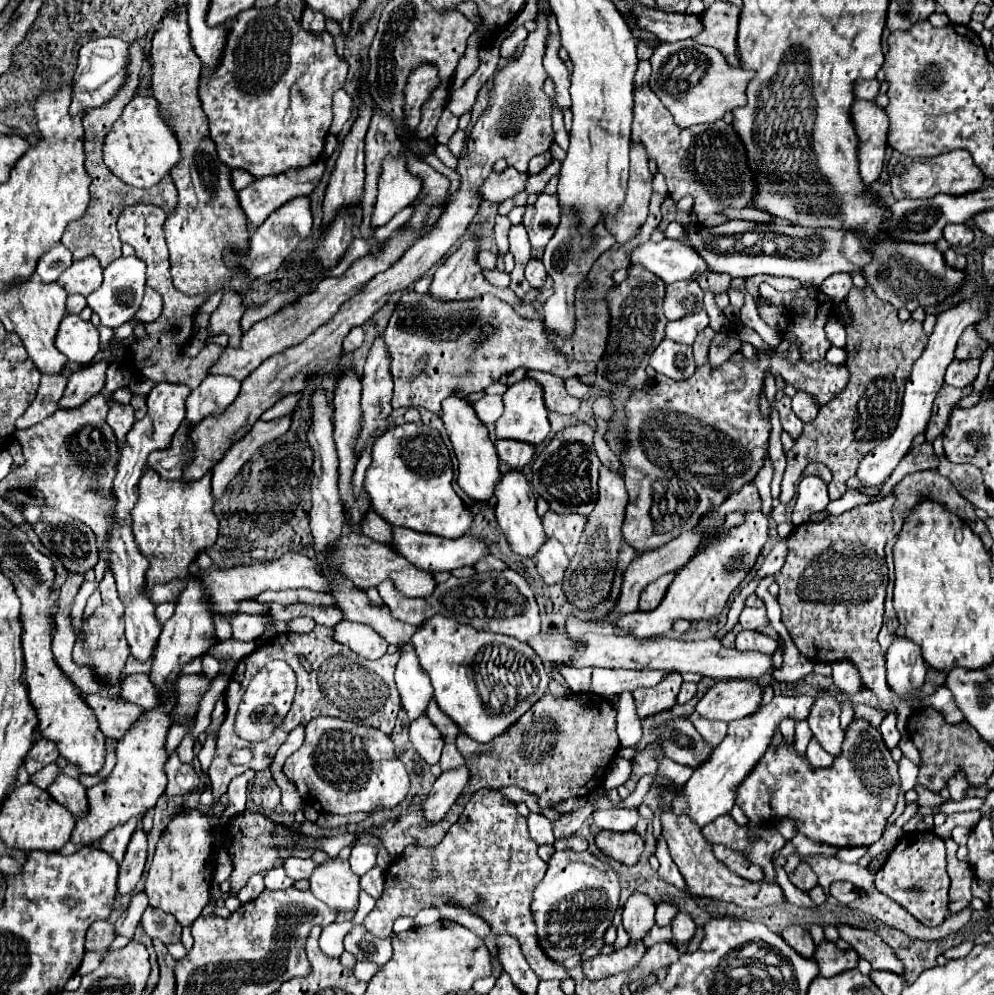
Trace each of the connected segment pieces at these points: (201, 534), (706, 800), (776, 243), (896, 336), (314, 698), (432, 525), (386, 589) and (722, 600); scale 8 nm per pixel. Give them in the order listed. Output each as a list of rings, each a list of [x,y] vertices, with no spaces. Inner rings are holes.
[[[145,471],[139,481],[139,501],[133,509],[133,533],[135,541],[143,555],[149,559],[149,569],[145,573],[149,587],[153,583],[167,583],[169,579],[181,579],[181,575],[189,575],[189,565],[197,559],[203,549],[209,549],[217,541],[219,521],[213,513],[213,497],[211,497],[211,475],[205,475],[199,481],[183,483],[183,481],[163,481],[155,471]]]
[[[775,695],[769,705],[763,705],[761,711],[757,711],[757,715],[753,715],[753,719],[741,719],[741,721],[729,723],[727,737],[713,751],[713,755],[709,757],[709,761],[703,763],[699,769],[695,769],[693,775],[691,775],[691,779],[683,785],[681,793],[677,795],[677,799],[673,803],[675,813],[691,815],[691,819],[699,827],[711,823],[719,815],[729,813],[731,807],[735,805],[735,791],[737,791],[739,783],[761,761],[761,757],[765,755],[765,751],[767,751],[767,747],[769,747],[769,743],[771,743],[771,739],[773,739],[779,723],[783,719],[793,719],[795,723],[797,721],[805,721],[809,717],[813,701],[815,699],[807,697],[807,695],[799,695],[799,697]]]
[[[729,219],[713,229],[685,229],[681,223],[671,221],[665,237],[691,245],[711,273],[729,273],[731,277],[791,277],[805,287],[819,287],[833,273],[859,271],[861,265],[871,261],[871,253],[865,251],[859,235],[843,229],[811,229],[789,223],[753,223],[741,219]]]
[[[853,287],[851,293],[847,295],[847,305],[849,305],[851,317],[853,317],[853,323],[847,325],[847,347],[845,347],[849,353],[847,367],[849,367],[851,379],[849,379],[845,391],[841,391],[841,395],[837,395],[837,399],[833,399],[833,403],[827,403],[825,407],[821,407],[817,419],[803,427],[801,437],[795,441],[793,449],[787,453],[787,469],[783,474],[779,496],[782,503],[788,503],[794,497],[796,484],[798,484],[805,465],[809,465],[813,461],[821,463],[821,451],[823,451],[823,465],[827,465],[833,475],[832,481],[827,484],[830,500],[837,500],[844,495],[847,491],[846,481],[855,475],[859,461],[873,447],[877,447],[877,443],[887,439],[889,433],[893,433],[893,427],[897,427],[897,419],[901,413],[903,389],[909,379],[909,371],[927,345],[927,335],[923,331],[923,325],[913,319],[901,321],[897,317],[897,309],[893,305],[877,299],[873,295],[871,287],[867,287],[865,291]]]
[[[317,625],[307,635],[299,635],[299,633],[291,633],[291,631],[289,633],[281,633],[275,639],[261,643],[251,655],[243,657],[237,663],[237,667],[235,667],[235,671],[231,675],[231,681],[227,685],[227,691],[225,691],[227,715],[225,715],[225,721],[223,721],[223,725],[219,729],[215,757],[211,761],[211,791],[213,791],[214,801],[217,801],[217,797],[221,797],[227,791],[229,781],[233,777],[241,775],[245,769],[253,769],[253,771],[267,769],[271,765],[277,749],[283,745],[283,741],[291,733],[291,729],[295,729],[297,725],[307,725],[311,719],[315,719],[319,715],[339,717],[339,719],[345,719],[345,721],[369,725],[369,727],[381,729],[385,735],[391,735],[391,731],[395,727],[397,713],[401,711],[401,699],[399,699],[399,693],[397,693],[397,687],[395,687],[395,679],[393,679],[399,655],[401,655],[401,651],[397,651],[393,655],[383,655],[381,659],[375,659],[375,661],[361,659],[359,655],[353,655],[353,651],[349,651],[349,647],[341,647],[341,643],[333,643],[333,631],[329,627]],[[299,657],[309,659],[309,663],[313,667],[311,673],[307,673],[303,669]],[[273,659],[281,659],[281,661],[289,663],[291,669],[297,675],[297,691],[295,691],[295,699],[293,699],[291,711],[285,717],[285,723],[281,723],[281,727],[277,729],[277,733],[273,733],[265,743],[255,743],[253,745],[253,749],[251,749],[253,751],[253,759],[249,763],[231,765],[227,755],[233,749],[251,747],[251,743],[245,743],[243,739],[237,739],[237,735],[233,735],[233,721],[235,721],[237,705],[241,701],[241,695],[245,693],[245,687],[253,679],[253,675],[261,667],[265,667],[265,663],[269,663]]]
[[[415,423],[387,429],[385,435],[373,443],[371,457],[365,475],[365,491],[371,499],[373,511],[389,525],[409,527],[445,539],[459,539],[469,531],[473,517],[453,491],[449,449],[437,431]]]
[[[513,569],[503,571],[489,571],[489,573],[475,573],[471,577],[449,577],[445,583],[437,583],[435,591],[427,597],[403,597],[391,579],[379,583],[379,595],[387,607],[391,607],[393,617],[411,623],[423,625],[433,615],[451,617],[457,623],[469,623],[479,631],[491,631],[515,637],[519,641],[527,641],[529,637],[539,633],[539,609],[535,603],[535,595],[527,581]]]
[[[745,485],[737,495],[731,495],[725,503],[721,503],[721,507],[715,507],[709,515],[705,515],[705,519],[701,519],[699,527],[705,527],[705,531],[709,531],[709,543],[705,543],[705,549],[699,551],[695,559],[691,559],[683,569],[677,571],[661,605],[653,611],[641,613],[641,617],[635,617],[635,613],[619,615],[617,625],[621,629],[629,629],[635,637],[661,637],[663,631],[669,631],[673,627],[673,621],[677,617],[687,619],[687,621],[717,617],[721,609],[725,607],[727,599],[731,597],[731,593],[739,587],[745,575],[753,569],[761,547],[769,539],[767,523],[769,523],[769,515],[761,513],[759,491],[749,489],[749,485]],[[737,509],[749,511],[749,515],[745,517],[745,523],[729,531],[725,539],[713,539],[713,525],[717,527],[717,523],[721,523],[721,519],[725,519],[729,511],[737,511]]]

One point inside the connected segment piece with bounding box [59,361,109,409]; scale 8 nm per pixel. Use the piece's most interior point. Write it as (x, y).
(83, 384)

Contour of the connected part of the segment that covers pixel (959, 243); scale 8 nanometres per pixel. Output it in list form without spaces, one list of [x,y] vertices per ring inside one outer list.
[[[949,223],[943,229],[943,237],[953,245],[953,247],[965,247],[973,241],[973,231],[967,225],[955,225]]]

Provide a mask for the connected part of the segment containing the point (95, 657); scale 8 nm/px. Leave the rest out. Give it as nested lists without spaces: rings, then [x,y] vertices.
[[[111,571],[105,573],[103,581],[99,583],[99,591],[103,595],[103,605],[97,607],[95,613],[87,621],[83,621],[83,629],[73,647],[73,661],[77,665],[93,667],[93,671],[105,679],[105,689],[107,689],[109,683],[117,683],[117,679],[121,679],[123,665],[129,657],[129,645],[125,641],[125,621],[123,621],[125,607],[117,597],[115,579],[113,579]]]

